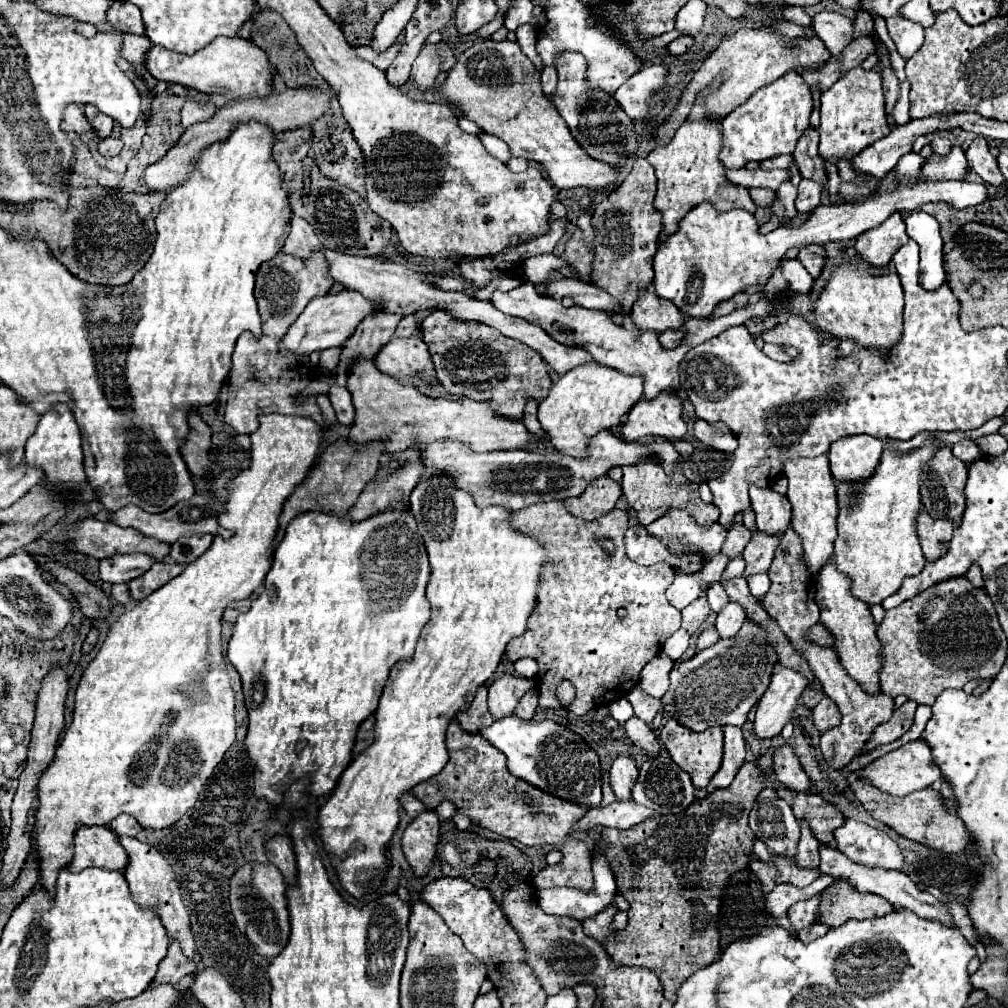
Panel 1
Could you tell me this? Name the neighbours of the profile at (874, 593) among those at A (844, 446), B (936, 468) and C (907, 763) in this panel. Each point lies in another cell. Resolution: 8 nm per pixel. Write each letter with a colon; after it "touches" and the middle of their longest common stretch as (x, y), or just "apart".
A: touches (866, 479)
B: touches (920, 478)
C: apart

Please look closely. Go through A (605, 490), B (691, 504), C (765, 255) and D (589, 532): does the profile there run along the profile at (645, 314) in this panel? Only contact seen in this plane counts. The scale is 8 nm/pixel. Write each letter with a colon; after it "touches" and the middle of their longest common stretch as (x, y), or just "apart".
A: apart
B: apart
C: touches (669, 301)
D: apart

